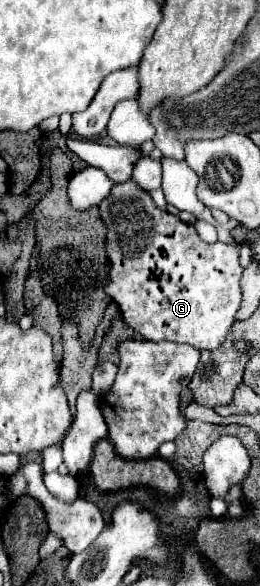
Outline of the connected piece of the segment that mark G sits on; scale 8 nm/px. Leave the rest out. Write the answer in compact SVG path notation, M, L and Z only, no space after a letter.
M134 182L116 184L106 200L100 202L100 216L108 226L106 254L110 258L110 286L106 292L120 306L124 322L140 332L144 340L186 342L198 350L216 350L226 340L236 322L242 300L242 266L238 246L204 242L192 224L160 210L148 194L142 194Z

